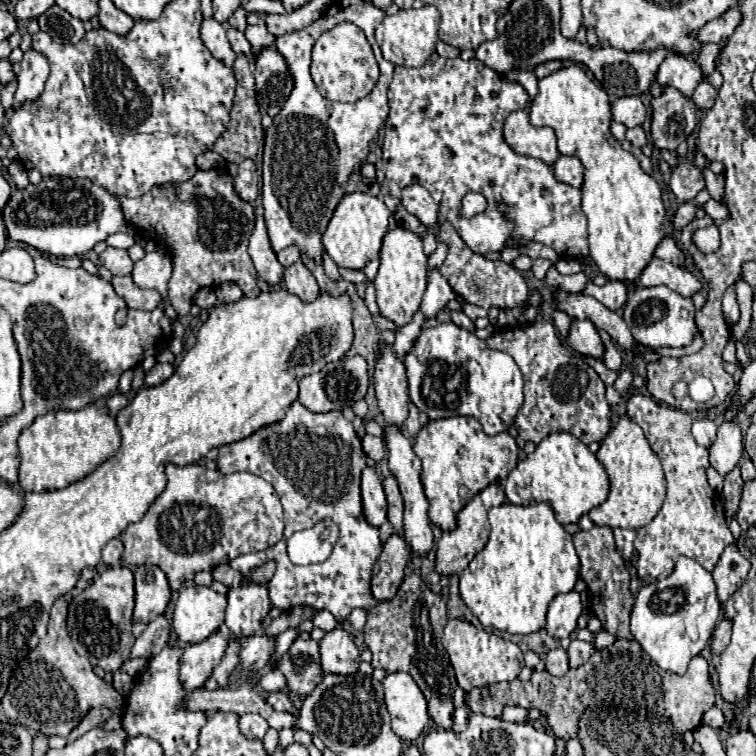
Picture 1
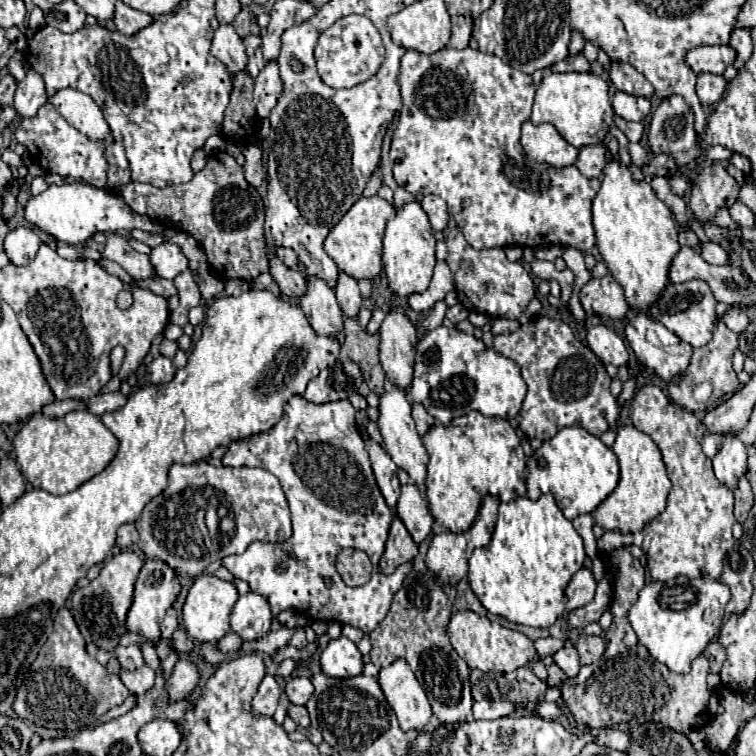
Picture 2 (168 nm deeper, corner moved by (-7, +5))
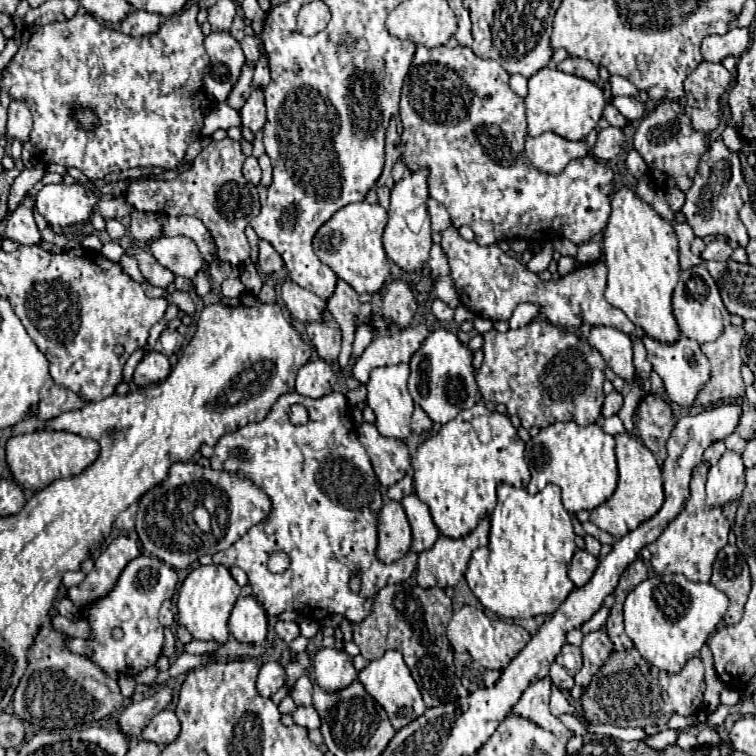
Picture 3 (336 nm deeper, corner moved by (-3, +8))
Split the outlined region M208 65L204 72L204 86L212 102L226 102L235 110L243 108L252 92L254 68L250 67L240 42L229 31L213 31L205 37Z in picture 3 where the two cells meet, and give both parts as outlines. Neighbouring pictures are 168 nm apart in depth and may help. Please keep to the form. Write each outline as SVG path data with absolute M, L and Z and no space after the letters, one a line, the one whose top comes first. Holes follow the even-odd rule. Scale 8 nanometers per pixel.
M213 31L205 37L208 65L204 72L204 86L212 102L226 102L227 96L240 77L247 62L240 42L229 31Z
M248 62L243 65L240 77L235 82L235 86L230 91L230 95L227 96L226 103L233 107L235 110L243 108L243 104L246 103L248 97L252 92L252 81L254 77L254 68L250 67Z

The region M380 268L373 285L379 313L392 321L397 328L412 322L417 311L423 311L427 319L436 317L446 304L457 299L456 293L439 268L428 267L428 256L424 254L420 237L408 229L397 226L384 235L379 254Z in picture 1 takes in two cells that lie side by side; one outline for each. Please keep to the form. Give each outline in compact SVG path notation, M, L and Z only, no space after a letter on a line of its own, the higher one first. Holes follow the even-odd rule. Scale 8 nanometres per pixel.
M397 226L384 235L379 258L380 268L373 282L379 313L397 328L404 327L419 311L428 280L428 256L424 254L422 241L416 233Z
M432 268L428 271L427 286L419 311L423 311L427 319L432 319L440 310L445 309L449 301L457 299L456 297L456 293L440 273L439 268Z

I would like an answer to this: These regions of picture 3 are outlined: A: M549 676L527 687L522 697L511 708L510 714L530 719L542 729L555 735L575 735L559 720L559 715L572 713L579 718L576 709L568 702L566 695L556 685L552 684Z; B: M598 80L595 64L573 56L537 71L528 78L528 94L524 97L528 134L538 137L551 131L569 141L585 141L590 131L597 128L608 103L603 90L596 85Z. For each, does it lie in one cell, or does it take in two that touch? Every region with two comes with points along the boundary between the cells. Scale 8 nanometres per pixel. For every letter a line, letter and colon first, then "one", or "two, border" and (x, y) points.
A: two, border (552, 684), (549, 696), (549, 711), (557, 717)
B: two, border (555, 65), (564, 72), (576, 74), (595, 82)

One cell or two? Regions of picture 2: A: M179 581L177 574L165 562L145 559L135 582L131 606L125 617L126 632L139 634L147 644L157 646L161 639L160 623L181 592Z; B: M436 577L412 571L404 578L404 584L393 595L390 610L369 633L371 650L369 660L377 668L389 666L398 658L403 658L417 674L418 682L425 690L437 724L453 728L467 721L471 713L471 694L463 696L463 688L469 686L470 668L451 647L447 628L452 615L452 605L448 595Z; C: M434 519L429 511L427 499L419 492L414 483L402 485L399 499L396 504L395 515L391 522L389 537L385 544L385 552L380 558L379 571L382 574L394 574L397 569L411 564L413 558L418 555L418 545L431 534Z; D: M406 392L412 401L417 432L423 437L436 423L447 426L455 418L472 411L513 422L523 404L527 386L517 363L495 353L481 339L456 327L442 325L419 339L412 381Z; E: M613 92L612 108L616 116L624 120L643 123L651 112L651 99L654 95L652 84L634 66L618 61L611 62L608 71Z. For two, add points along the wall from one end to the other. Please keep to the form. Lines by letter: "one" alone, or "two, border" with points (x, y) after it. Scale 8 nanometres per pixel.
A: one
B: one
C: two, border (395, 513), (412, 539), (418, 544)
D: two, border (412, 403), (420, 403), (436, 422)
E: two, border (613, 90), (626, 91), (648, 99)

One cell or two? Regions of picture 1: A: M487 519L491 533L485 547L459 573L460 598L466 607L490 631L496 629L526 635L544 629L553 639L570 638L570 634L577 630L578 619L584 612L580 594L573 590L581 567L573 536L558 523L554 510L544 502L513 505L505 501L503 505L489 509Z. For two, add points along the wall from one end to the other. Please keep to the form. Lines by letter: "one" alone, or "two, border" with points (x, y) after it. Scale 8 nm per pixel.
A: two, border (572, 590), (559, 593), (548, 604), (543, 628)

